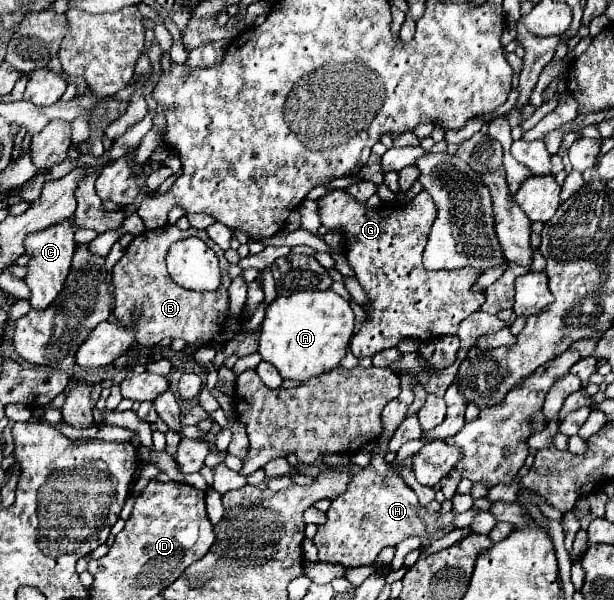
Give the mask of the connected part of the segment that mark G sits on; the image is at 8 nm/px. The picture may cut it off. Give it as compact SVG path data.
M344 189L332 191L318 203L322 225L340 231L346 237L348 263L356 271L356 279L372 305L372 315L350 341L350 349L358 359L396 347L402 339L428 342L442 335L456 335L458 325L480 311L486 295L472 289L482 275L480 269L462 267L454 271L428 271L422 265L430 225L436 219L436 205L426 191L418 193L408 207L391 207L391 211L386 206L369 209L365 204L356 203Z

